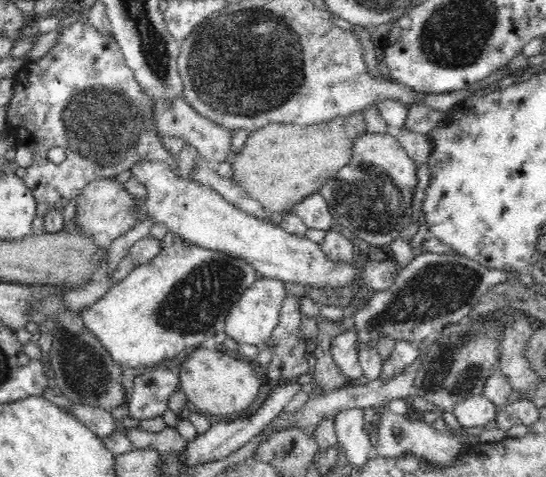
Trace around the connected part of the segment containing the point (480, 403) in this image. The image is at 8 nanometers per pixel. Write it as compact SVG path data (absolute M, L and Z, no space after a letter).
M477 395L469 397L454 410L454 415L461 427L484 427L491 419L495 419L496 406L483 397Z

